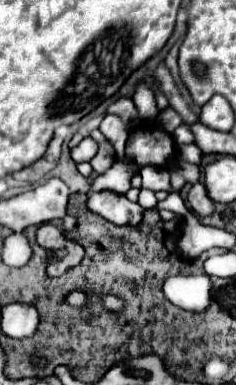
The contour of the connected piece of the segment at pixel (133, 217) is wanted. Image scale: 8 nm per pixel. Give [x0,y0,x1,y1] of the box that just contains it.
[88,191,144,225]

